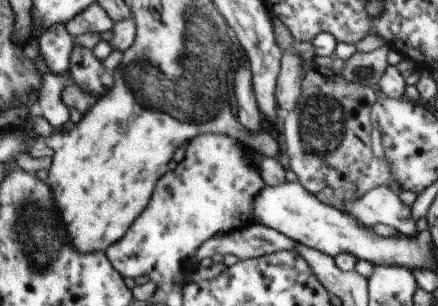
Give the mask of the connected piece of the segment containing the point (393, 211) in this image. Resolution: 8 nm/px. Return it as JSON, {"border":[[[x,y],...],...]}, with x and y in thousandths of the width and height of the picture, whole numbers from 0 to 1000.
{"border":[[[881,608],[849,618],[829,644],[795,660],[783,673],[783,690],[840,745],[872,732],[902,748],[906,771],[945,778],[952,768],[934,676],[916,663]]]}

